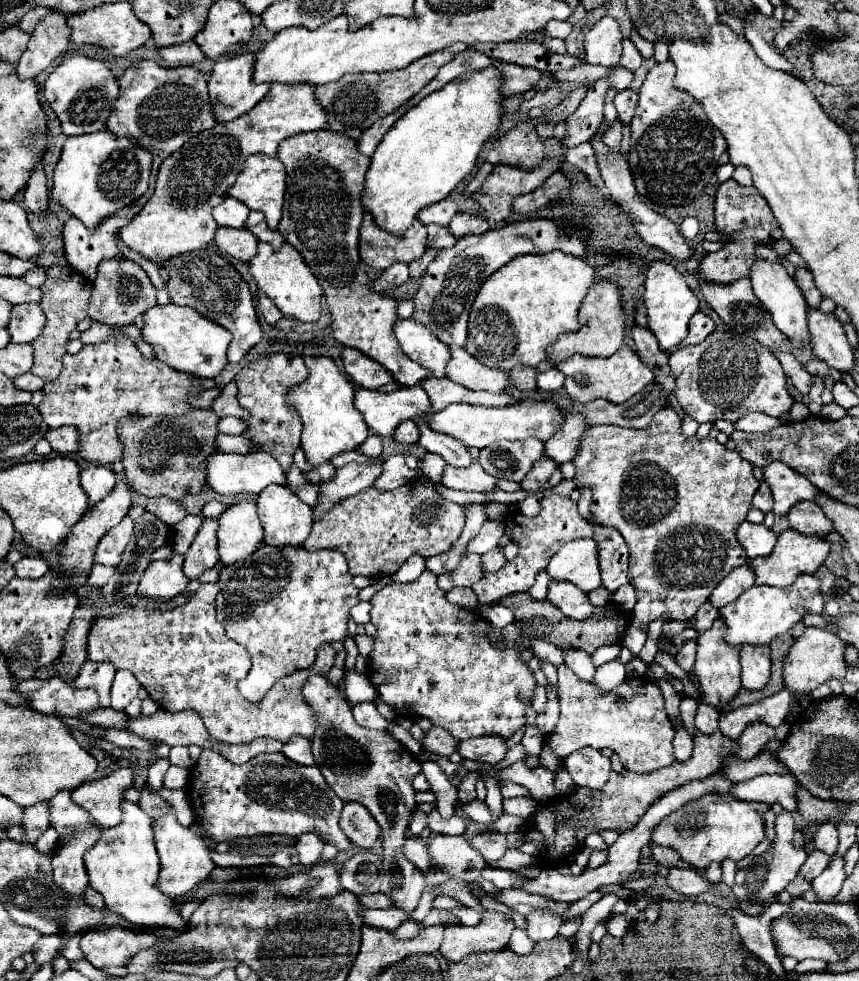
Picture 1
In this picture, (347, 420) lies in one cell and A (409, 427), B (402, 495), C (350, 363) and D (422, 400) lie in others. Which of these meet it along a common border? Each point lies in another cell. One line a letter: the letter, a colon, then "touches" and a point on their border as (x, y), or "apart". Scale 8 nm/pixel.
A: apart
B: apart
C: touches (346, 376)
D: touches (360, 412)

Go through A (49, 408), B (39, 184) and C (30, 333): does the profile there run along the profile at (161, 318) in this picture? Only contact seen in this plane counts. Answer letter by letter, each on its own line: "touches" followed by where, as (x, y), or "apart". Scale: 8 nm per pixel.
A: touches (175, 369)
B: apart
C: apart

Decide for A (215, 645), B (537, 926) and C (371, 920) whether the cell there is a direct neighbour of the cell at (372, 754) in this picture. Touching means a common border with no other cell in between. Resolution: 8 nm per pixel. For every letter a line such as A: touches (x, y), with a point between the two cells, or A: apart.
A: touches (307, 703)
B: apart
C: touches (400, 909)

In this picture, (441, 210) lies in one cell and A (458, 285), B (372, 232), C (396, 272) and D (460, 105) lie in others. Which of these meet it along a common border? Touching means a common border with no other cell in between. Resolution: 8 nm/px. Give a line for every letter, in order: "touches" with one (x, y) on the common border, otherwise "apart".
A: apart
B: touches (420, 222)
C: apart
D: touches (430, 204)

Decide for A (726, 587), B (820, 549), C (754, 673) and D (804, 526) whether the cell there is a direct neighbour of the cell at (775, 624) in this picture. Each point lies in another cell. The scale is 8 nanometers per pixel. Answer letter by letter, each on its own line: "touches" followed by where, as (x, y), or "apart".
A: touches (736, 598)
B: touches (787, 585)
C: touches (755, 645)
D: apart

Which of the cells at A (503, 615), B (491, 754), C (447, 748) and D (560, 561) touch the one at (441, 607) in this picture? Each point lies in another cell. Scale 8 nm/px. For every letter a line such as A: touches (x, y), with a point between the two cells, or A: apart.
A: touches (493, 625)
B: touches (483, 736)
C: touches (446, 731)
D: apart

